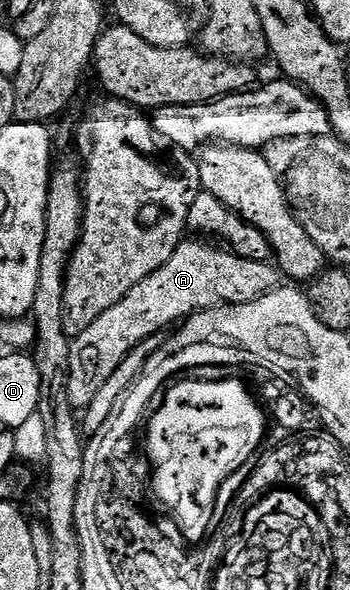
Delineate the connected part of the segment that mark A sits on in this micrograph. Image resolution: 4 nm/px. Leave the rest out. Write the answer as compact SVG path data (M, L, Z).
M202 238L183 239L172 258L168 258L160 270L148 274L144 282L132 286L132 290L128 290L128 294L124 294L112 310L104 310L104 314L100 314L100 318L84 330L84 334L73 337L68 398L75 409L85 410L92 398L96 398L100 386L108 382L116 366L120 366L120 362L124 362L130 351L144 342L144 338L165 333L169 324L177 325L197 313L209 312L211 308L252 302L279 287L279 284L280 272L273 263L261 264L240 258L229 248Z

